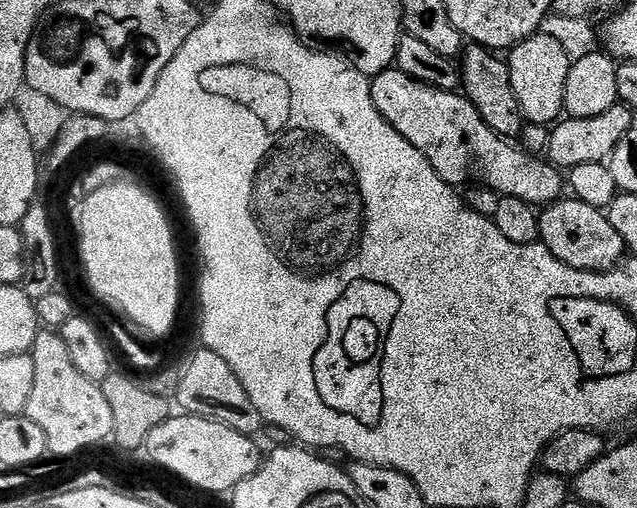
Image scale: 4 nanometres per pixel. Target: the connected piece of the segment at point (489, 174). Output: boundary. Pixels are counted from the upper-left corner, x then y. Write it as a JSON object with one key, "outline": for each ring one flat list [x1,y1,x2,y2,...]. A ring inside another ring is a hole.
{"outline":[[396,68,372,75,369,87,371,100,375,100,375,108,379,108,383,120,399,136,415,144,427,156,431,168,450,186,490,186,496,194,530,202,535,208,544,208,562,197,562,171,552,162,542,161,538,155,495,133,464,93,421,83]]}

